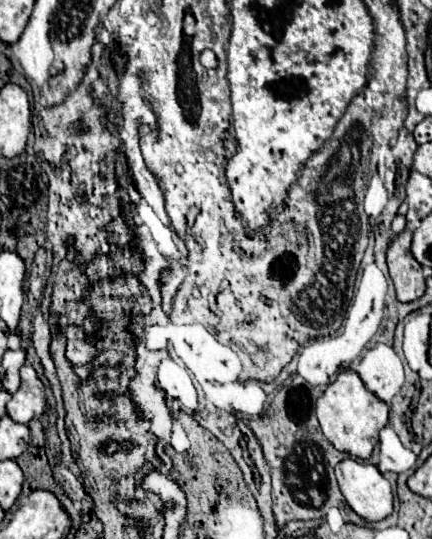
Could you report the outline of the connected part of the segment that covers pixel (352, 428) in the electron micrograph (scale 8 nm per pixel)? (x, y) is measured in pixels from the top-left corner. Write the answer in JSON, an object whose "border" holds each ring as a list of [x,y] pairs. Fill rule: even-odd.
{"border":[[[343,371],[317,399],[317,419],[323,435],[337,447],[337,451],[349,453],[357,459],[369,459],[379,439],[379,431],[387,425],[389,407],[377,399],[359,379],[355,371]]]}

